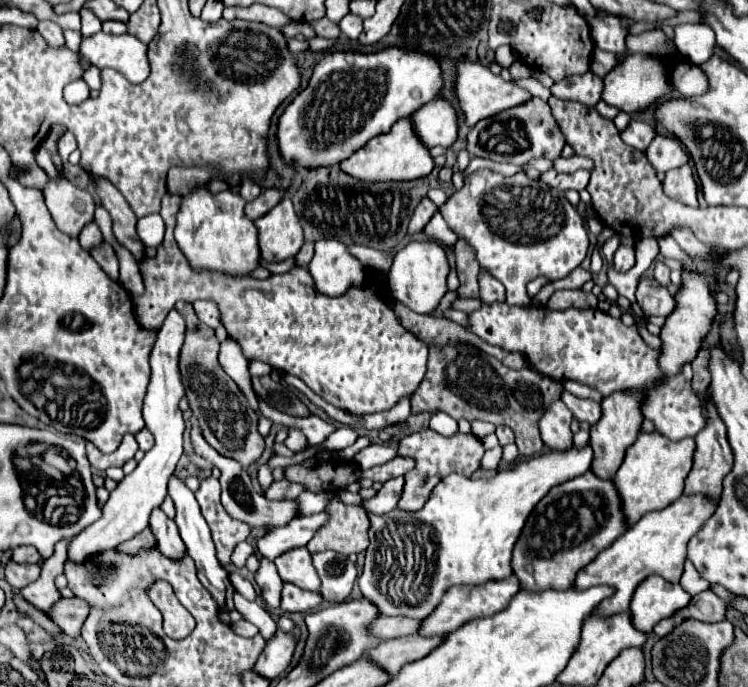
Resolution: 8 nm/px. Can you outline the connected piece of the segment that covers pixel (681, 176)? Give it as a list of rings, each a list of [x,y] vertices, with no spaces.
[[[689,165],[673,169],[665,175],[663,189],[671,199],[677,199],[689,207],[697,207],[697,181]]]

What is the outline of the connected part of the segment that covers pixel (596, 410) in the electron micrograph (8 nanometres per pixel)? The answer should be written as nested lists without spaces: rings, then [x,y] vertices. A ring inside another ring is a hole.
[[[563,391],[561,401],[573,411],[575,419],[581,421],[581,423],[595,425],[599,421],[599,417],[601,417],[601,407],[593,399],[581,399],[581,397],[571,395],[569,391]]]

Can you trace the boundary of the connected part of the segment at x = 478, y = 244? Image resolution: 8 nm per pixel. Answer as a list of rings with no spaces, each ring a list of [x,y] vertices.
[[[479,169],[465,179],[463,189],[455,191],[441,207],[439,213],[447,221],[447,225],[463,239],[469,247],[473,247],[477,263],[483,271],[499,279],[507,289],[507,303],[527,307],[527,283],[539,275],[549,277],[551,281],[567,277],[575,267],[583,263],[589,251],[589,237],[585,229],[583,217],[577,209],[565,199],[563,191],[545,185],[539,179],[531,179],[527,173],[517,173],[513,177],[503,177],[489,169]]]

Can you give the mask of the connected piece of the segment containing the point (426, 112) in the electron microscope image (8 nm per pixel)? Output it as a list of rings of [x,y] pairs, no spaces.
[[[435,99],[413,113],[415,131],[423,139],[425,145],[435,147],[451,147],[457,139],[459,117],[457,109],[447,99]]]

